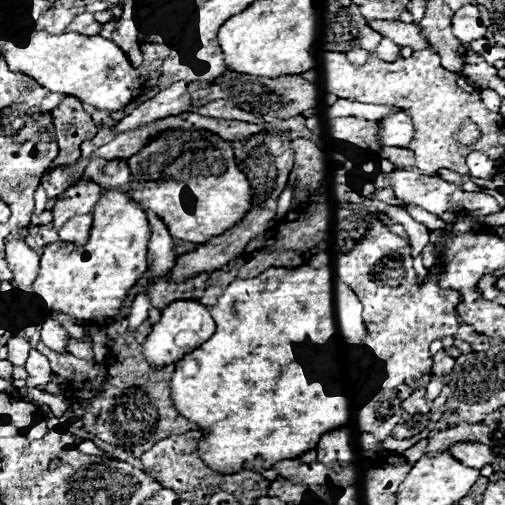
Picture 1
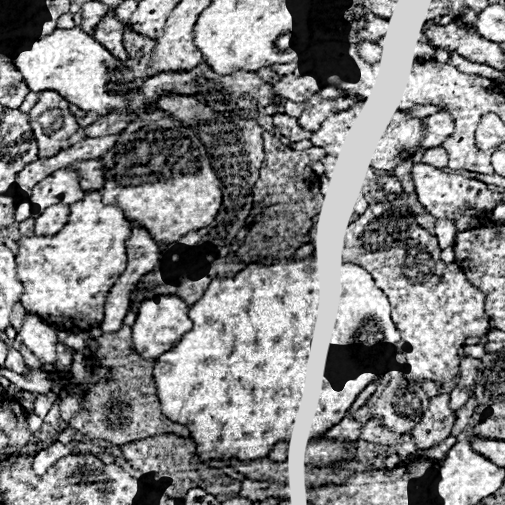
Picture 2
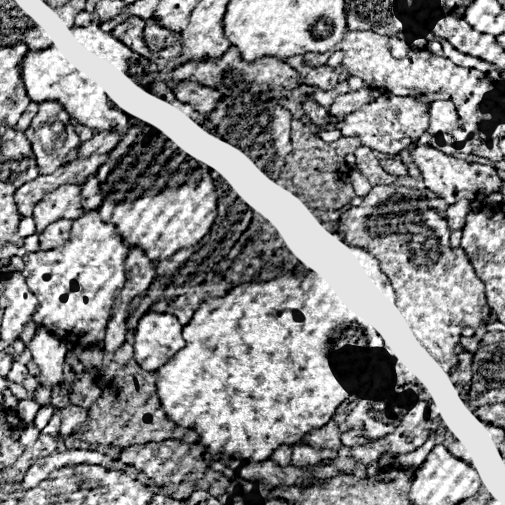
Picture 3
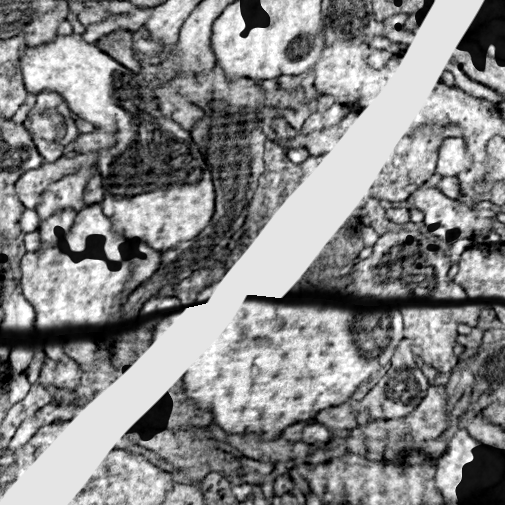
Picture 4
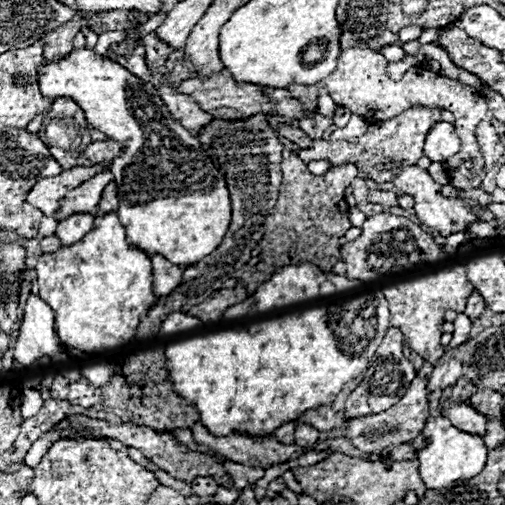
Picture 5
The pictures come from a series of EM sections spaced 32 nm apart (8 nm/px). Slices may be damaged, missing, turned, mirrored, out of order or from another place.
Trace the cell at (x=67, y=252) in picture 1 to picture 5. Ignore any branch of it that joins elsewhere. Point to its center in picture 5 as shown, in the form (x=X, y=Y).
(x=98, y=294)

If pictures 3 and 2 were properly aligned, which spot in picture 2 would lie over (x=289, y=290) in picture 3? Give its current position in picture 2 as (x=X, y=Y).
(x=294, y=272)

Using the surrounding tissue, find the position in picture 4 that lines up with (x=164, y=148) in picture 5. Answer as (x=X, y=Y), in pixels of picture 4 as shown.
(x=153, y=142)

